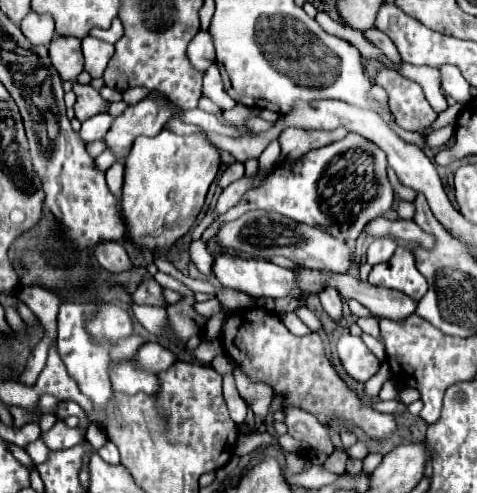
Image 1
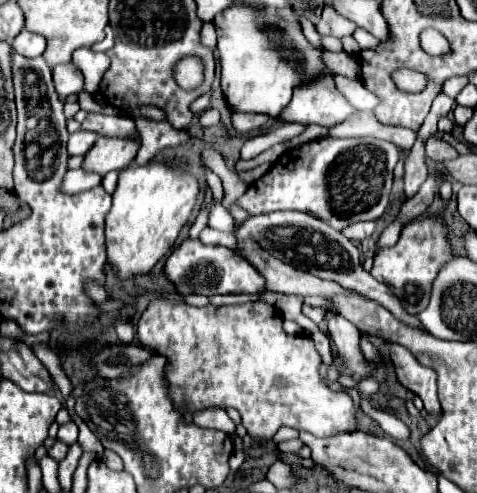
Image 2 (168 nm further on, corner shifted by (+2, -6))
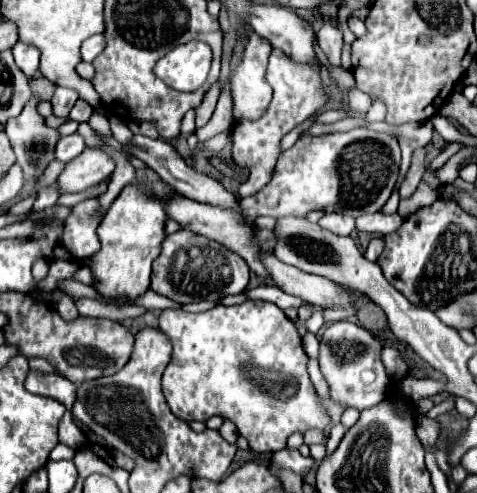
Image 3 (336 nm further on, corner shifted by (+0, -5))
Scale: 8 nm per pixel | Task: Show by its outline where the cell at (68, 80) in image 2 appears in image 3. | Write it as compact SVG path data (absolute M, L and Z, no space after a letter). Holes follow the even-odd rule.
M58 87L54 91L54 97L52 97L52 111L56 117L68 117L72 105L76 103L78 99L78 93L72 91L72 89L64 89L64 87Z

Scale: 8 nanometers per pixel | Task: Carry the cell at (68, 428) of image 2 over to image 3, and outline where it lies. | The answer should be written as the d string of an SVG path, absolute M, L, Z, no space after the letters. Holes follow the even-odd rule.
M70 411L64 413L62 421L60 421L60 427L58 427L58 441L72 447L72 449L78 449L80 445L86 443L86 435L84 431L74 423L74 417Z

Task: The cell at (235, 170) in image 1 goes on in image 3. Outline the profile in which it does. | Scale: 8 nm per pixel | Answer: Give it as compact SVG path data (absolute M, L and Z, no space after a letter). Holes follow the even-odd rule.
M174 193L170 197L170 201L164 205L164 211L166 211L168 219L174 219L182 229L188 229L188 231L194 231L194 233L204 235L208 239L214 239L218 243L224 243L224 247L228 247L234 253L238 253L256 275L268 277L268 271L264 269L264 265L258 259L260 249L252 243L254 231L244 223L244 219L236 211L228 211L228 209L220 209L220 207L198 203L197 201L184 197L184 195L178 195L178 193Z

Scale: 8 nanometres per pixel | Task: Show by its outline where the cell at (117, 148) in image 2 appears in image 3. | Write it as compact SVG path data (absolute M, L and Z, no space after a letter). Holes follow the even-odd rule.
M84 149L82 155L78 155L70 163L66 163L64 171L56 179L56 187L58 187L60 195L86 191L88 187L94 187L102 179L112 175L114 167L116 167L114 161L106 153L94 151L94 149Z

